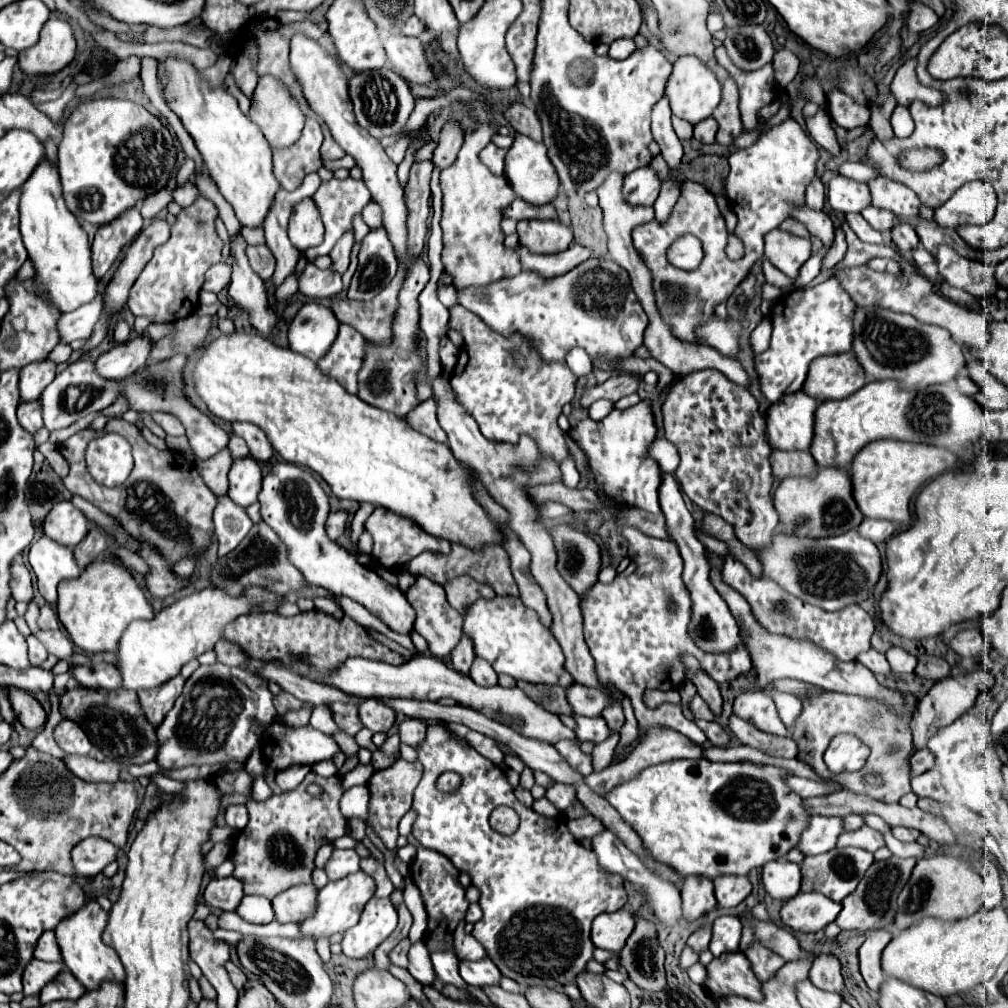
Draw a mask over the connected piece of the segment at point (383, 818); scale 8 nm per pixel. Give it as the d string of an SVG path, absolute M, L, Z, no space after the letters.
M397 759L391 767L375 771L371 775L371 779L367 781L367 789L371 791L371 803L369 803L369 817L367 817L367 825L373 829L373 833L383 841L383 845L387 849L395 849L397 843L397 825L399 819L411 809L411 801L413 801L413 791L421 779L423 767L419 767L419 761L409 763L405 759Z

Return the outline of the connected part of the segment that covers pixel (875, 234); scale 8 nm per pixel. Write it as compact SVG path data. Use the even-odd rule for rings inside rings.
M847 213L845 221L861 241L865 241L865 243L883 243L883 235L879 231L875 231L859 213Z

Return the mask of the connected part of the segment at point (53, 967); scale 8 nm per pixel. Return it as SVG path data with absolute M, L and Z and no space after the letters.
M31 959L31 963L25 967L23 973L23 993L37 995L63 969L65 969L63 963L45 963L39 959Z

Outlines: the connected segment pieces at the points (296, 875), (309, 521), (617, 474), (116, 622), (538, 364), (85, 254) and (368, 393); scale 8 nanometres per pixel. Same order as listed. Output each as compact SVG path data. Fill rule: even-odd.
M309 773L291 791L271 795L265 801L249 799L245 803L249 823L243 831L239 831L231 853L231 861L235 863L233 877L243 883L245 895L265 895L267 899L273 899L277 893L293 885L311 883L317 849L325 843L333 843L337 837L343 837L347 833L347 819L339 811L339 799L343 795L339 783L339 775L325 779ZM309 783L319 783L323 787L323 795L311 797L305 791Z
M277 463L273 469L263 475L263 487L259 491L261 517L263 521L279 535L279 539L287 545L287 553L291 563L299 567L303 577L327 589L331 595L341 597L347 595L353 601L367 607L375 617L379 617L389 629L401 635L409 635L415 623L415 611L405 599L405 593L389 585L375 571L357 563L355 555L331 541L325 533L325 521L329 515L329 501L319 481L313 477L309 469L297 467L293 463Z
M639 401L627 411L613 409L603 421L583 419L569 433L573 441L589 455L595 479L605 495L611 495L621 503L635 505L651 513L661 513L659 483L663 471L659 463L649 455L649 447L657 437L657 423L651 401Z
M107 559L91 563L77 579L69 579L59 585L57 613L75 647L85 653L117 651L119 639L131 621L153 617L153 609L131 571L121 563Z
M465 307L451 309L451 329L459 329L465 345L459 351L459 361L453 369L451 387L455 399L473 415L481 433L491 441L517 443L521 433L531 435L545 457L563 461L569 453L563 431L557 425L561 407L575 395L577 377L565 363L543 363L537 351L521 337L503 337L487 327L477 315Z
M47 157L39 163L39 167L35 167L31 179L21 185L21 191L21 235L29 259L37 269L35 285L61 311L75 311L97 295L97 277L91 271L89 237L75 215L65 207L57 169Z
M417 255L407 263L407 275L403 287L399 291L399 311L395 311L395 343L391 347L375 347L371 341L365 345L363 367L359 371L359 399L379 407L379 409L393 409L397 415L407 415L411 409L419 405L417 389L415 389L415 375L423 361L415 355L415 339L419 339L419 293L429 283L429 265Z

